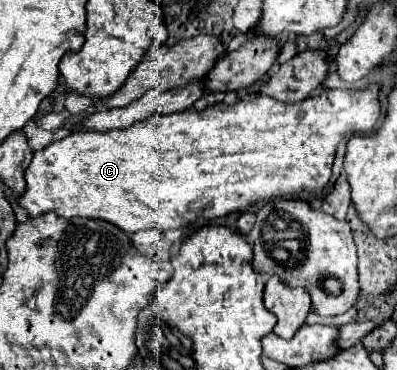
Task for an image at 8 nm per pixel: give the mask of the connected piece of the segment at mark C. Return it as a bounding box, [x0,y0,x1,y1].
[19,84,381,232]

